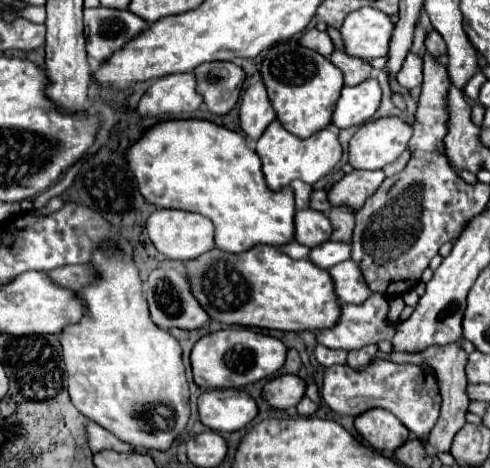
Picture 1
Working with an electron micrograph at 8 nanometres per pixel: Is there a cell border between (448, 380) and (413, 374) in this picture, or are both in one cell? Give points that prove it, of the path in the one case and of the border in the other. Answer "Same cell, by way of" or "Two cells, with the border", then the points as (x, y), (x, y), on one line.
Two cells, with the border (389, 361), (398, 364), (414, 363), (417, 365), (426, 365), (427, 367), (434, 369), (438, 377), (438, 386), (442, 393), (441, 407)

